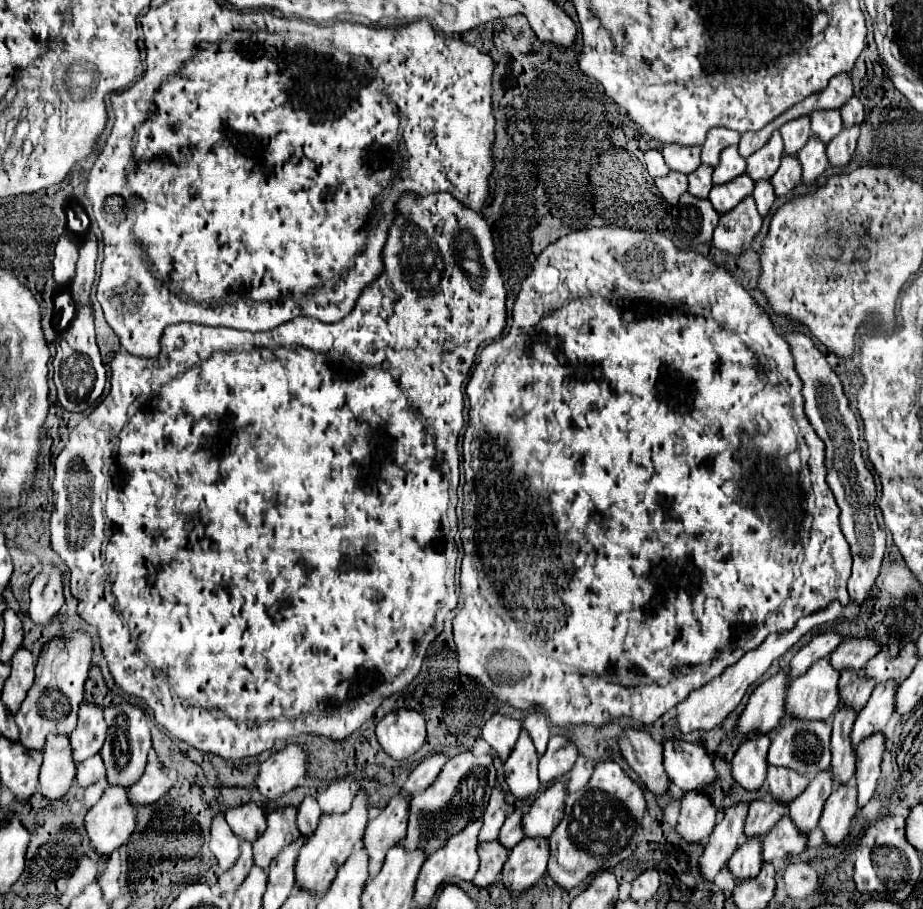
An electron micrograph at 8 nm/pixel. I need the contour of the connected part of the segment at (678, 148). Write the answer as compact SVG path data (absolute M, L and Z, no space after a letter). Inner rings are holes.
M669 143L663 147L663 157L665 157L665 163L669 165L671 171L679 171L679 173L689 175L701 165L701 147L699 145L687 147L687 145Z

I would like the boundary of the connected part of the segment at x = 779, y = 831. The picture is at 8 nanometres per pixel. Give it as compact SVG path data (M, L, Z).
M789 815L781 817L763 839L763 861L787 859L789 855L799 855L807 845L809 835L799 833Z

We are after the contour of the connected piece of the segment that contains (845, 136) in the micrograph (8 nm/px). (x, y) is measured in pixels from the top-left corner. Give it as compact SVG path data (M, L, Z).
M853 125L853 129L841 129L829 143L827 143L827 157L833 165L845 165L851 159L851 153L855 151L859 137L859 125Z

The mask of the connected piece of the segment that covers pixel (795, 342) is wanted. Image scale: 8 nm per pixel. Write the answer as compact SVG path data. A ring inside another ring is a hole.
M791 333L787 335L787 341L791 345L791 353L795 357L795 371L799 373L803 381L803 397L805 397L805 415L815 427L817 435L825 443L825 463L827 463L827 483L841 507L841 529L843 535L851 547L853 555L853 573L849 577L849 595L853 601L861 603L869 589L875 583L875 577L879 573L883 553L885 553L885 533L879 529L877 517L875 517L875 479L869 467L865 465L861 443L859 443L859 425L849 409L849 401L843 393L839 377L833 373L825 357L815 349L813 341L803 333Z

